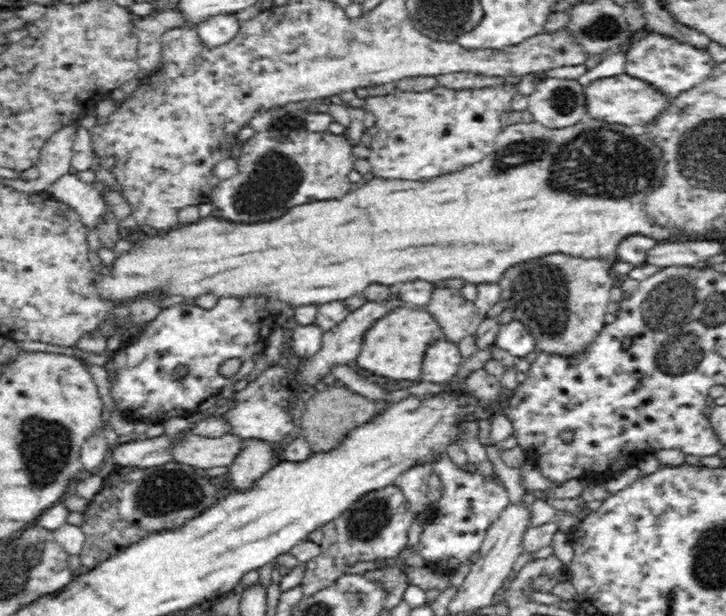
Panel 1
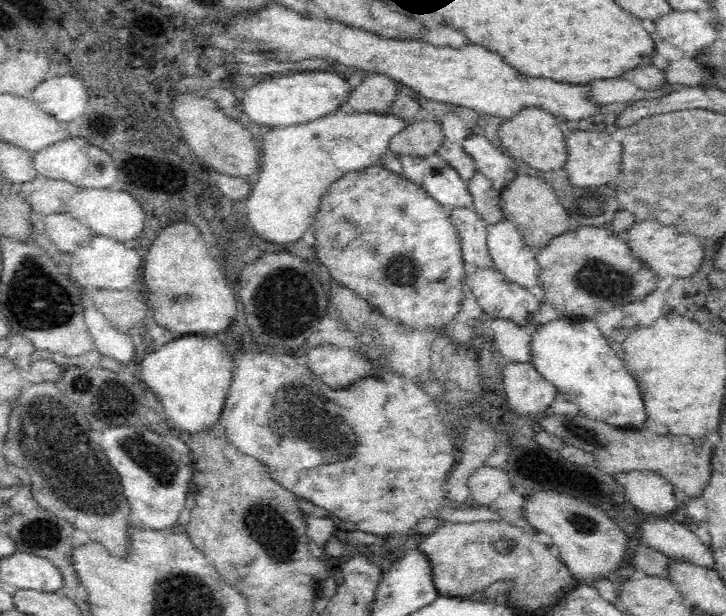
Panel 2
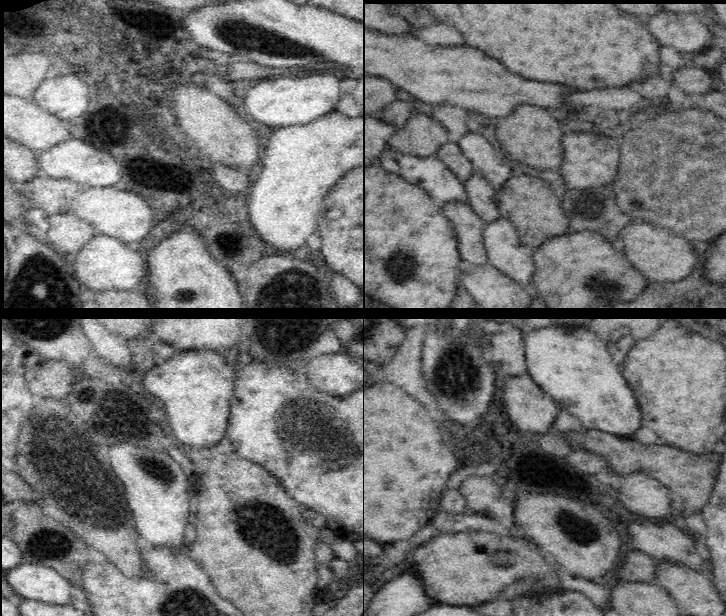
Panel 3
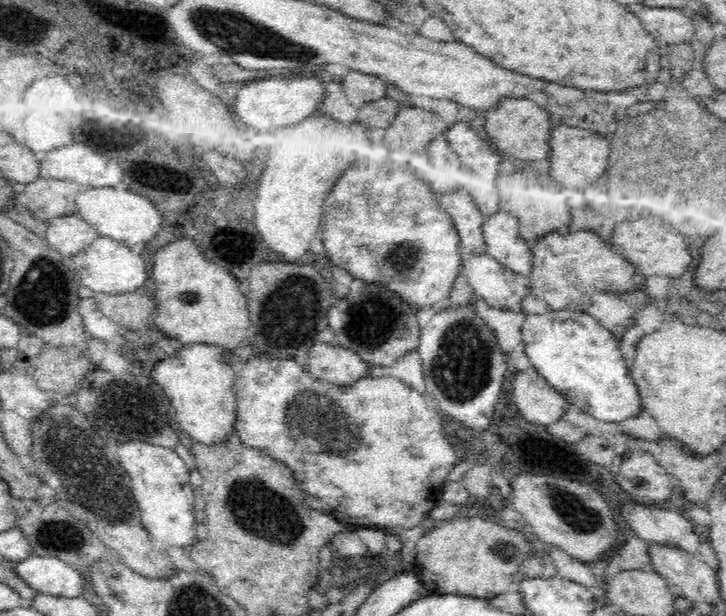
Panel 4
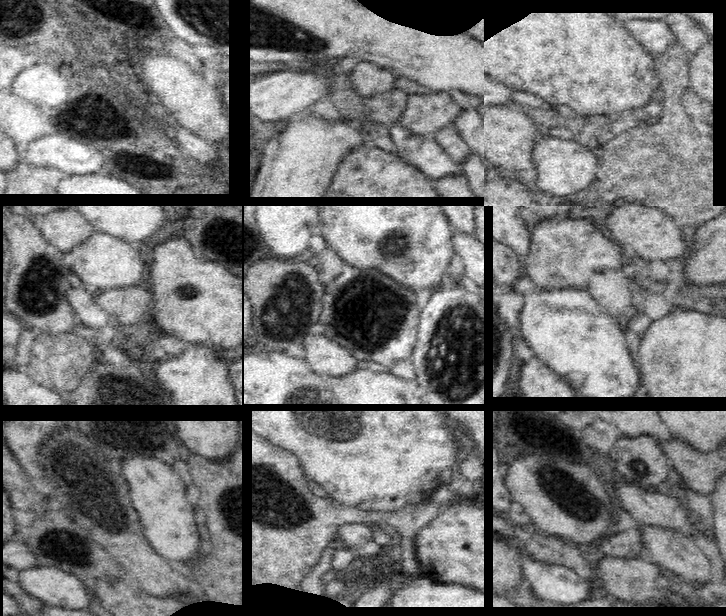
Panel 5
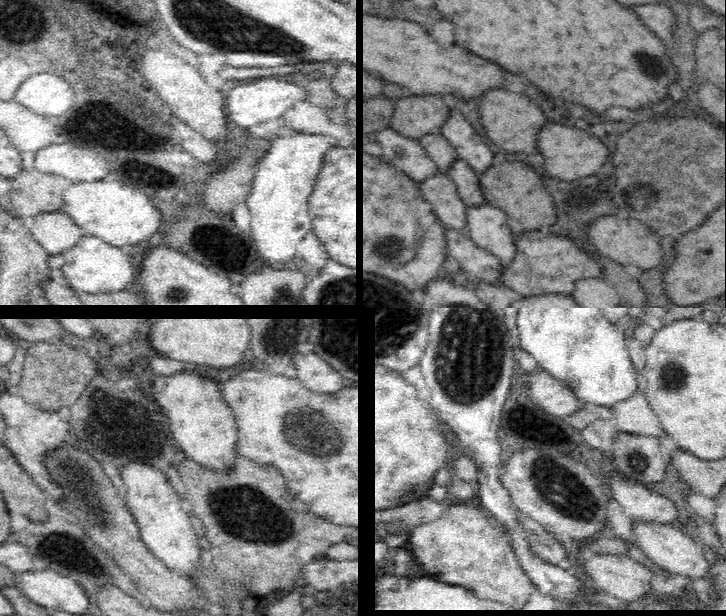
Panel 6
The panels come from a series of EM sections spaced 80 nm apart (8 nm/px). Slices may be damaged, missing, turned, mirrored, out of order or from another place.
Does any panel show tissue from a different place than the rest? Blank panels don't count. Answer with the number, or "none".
1

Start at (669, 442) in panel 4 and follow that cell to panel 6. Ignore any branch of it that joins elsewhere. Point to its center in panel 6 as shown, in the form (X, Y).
(707, 478)

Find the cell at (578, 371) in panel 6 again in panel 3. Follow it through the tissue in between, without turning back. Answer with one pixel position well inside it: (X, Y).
(568, 361)

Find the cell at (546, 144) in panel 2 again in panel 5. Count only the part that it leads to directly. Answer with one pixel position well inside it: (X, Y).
(505, 137)

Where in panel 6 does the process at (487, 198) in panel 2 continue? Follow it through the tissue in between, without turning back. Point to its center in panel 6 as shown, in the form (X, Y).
(467, 181)

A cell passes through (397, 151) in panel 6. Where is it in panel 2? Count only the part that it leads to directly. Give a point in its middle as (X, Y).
(446, 185)

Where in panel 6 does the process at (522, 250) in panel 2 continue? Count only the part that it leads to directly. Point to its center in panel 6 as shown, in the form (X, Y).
(487, 226)

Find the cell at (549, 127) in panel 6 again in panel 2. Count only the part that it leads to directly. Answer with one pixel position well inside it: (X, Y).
(594, 159)

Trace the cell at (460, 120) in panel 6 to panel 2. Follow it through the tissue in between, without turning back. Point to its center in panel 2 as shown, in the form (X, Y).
(498, 166)

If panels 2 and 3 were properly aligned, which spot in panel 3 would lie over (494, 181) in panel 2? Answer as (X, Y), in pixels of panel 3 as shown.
(495, 184)

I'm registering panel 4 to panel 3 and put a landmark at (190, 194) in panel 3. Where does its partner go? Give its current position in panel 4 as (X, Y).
(191, 196)

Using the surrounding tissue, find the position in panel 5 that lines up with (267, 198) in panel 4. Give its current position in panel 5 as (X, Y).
(270, 188)

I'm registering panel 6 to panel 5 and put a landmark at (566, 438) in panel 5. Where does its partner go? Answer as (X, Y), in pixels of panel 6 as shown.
(568, 441)

